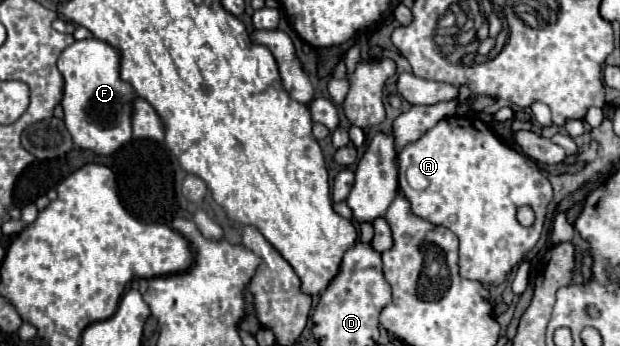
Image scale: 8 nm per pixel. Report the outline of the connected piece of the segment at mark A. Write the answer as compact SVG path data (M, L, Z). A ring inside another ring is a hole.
M449 116L437 122L423 138L403 148L399 154L399 186L411 202L413 214L433 224L445 226L459 236L459 268L461 276L483 284L501 284L507 274L523 260L537 244L545 220L547 204L553 198L549 180L539 172L537 164L497 140L497 136L475 116ZM529 206L535 212L535 222L523 226L517 220L517 210Z

